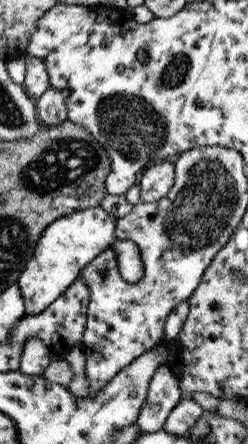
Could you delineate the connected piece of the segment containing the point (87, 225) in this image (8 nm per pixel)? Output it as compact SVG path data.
M95 205L83 210L75 210L49 223L35 243L31 258L16 279L24 301L25 314L39 314L55 301L70 283L80 275L81 268L97 257L107 246L113 245L113 231L116 217L105 213Z

